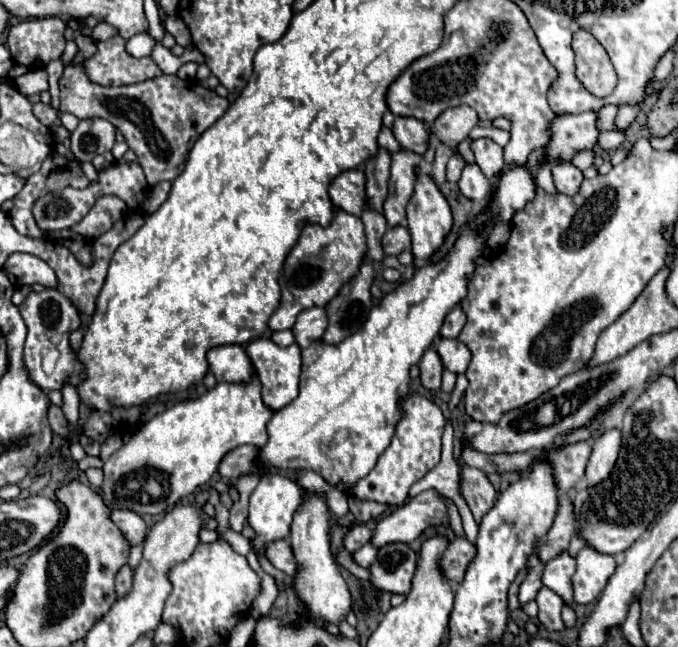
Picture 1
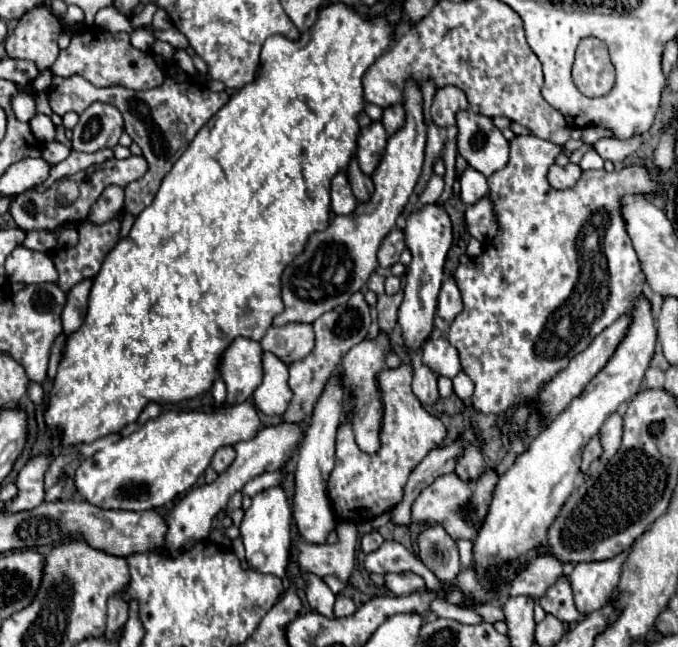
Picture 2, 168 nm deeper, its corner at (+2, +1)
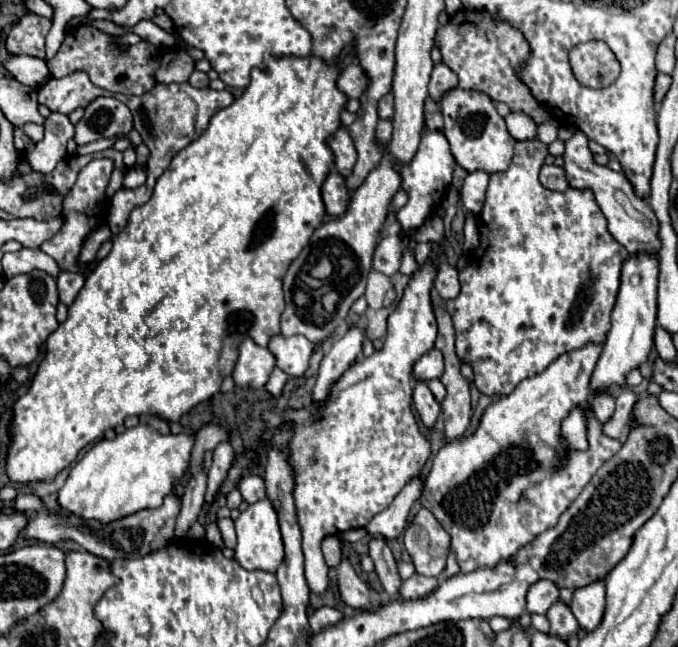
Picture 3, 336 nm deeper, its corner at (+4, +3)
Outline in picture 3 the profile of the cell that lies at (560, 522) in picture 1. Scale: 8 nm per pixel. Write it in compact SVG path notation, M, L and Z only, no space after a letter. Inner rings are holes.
M540 579L540 581L532 583L530 589L528 589L528 595L526 595L526 609L528 609L528 613L542 613L542 615L546 615L546 611L554 605L558 595L560 595L560 589L556 587L554 581Z

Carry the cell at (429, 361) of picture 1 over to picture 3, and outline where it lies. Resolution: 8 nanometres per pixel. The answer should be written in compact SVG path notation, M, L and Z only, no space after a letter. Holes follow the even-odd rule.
M416 381L416 387L414 387L414 405L416 405L416 411L420 415L420 419L424 421L424 425L432 427L438 413L440 413L440 403L434 399L432 391L428 389L426 381Z

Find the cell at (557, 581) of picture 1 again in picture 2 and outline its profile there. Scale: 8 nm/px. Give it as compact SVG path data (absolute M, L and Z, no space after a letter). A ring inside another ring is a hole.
M564 577L558 583L554 583L554 587L550 587L546 597L542 597L538 603L544 611L554 615L562 623L576 623L580 619L580 613L574 607L572 599L572 587Z

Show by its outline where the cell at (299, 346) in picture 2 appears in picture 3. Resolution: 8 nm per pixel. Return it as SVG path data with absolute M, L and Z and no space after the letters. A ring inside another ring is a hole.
M278 333L272 335L268 341L268 351L276 357L276 365L292 377L298 377L308 369L312 349L314 343L308 341L304 335L284 337L282 333Z

